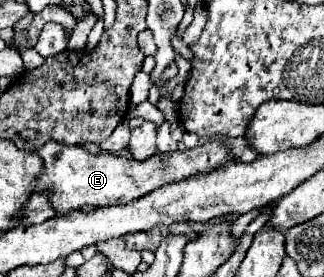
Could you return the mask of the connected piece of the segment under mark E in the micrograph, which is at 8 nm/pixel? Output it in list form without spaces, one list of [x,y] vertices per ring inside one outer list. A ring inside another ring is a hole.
[[[47,141],[37,151],[43,159],[43,171],[37,177],[35,193],[49,193],[49,203],[57,213],[71,213],[73,209],[83,207],[105,207],[105,205],[123,205],[145,193],[159,189],[161,185],[169,185],[173,181],[183,181],[193,173],[201,173],[201,169],[213,169],[213,165],[223,165],[231,161],[223,141],[205,141],[203,145],[187,151],[177,151],[167,157],[153,155],[145,161],[133,161],[115,153],[99,153],[93,155],[83,147],[67,147],[59,141]]]

